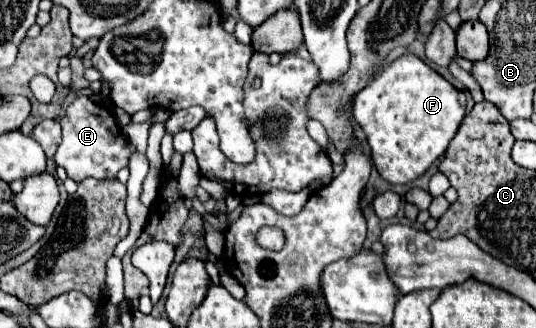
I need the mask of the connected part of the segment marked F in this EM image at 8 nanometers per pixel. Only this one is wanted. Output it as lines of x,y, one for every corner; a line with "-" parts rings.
406,53
384,67
384,71
354,97
352,113
366,133
374,167
382,179
388,183
410,183
424,175
446,151
464,119
466,95
416,55

